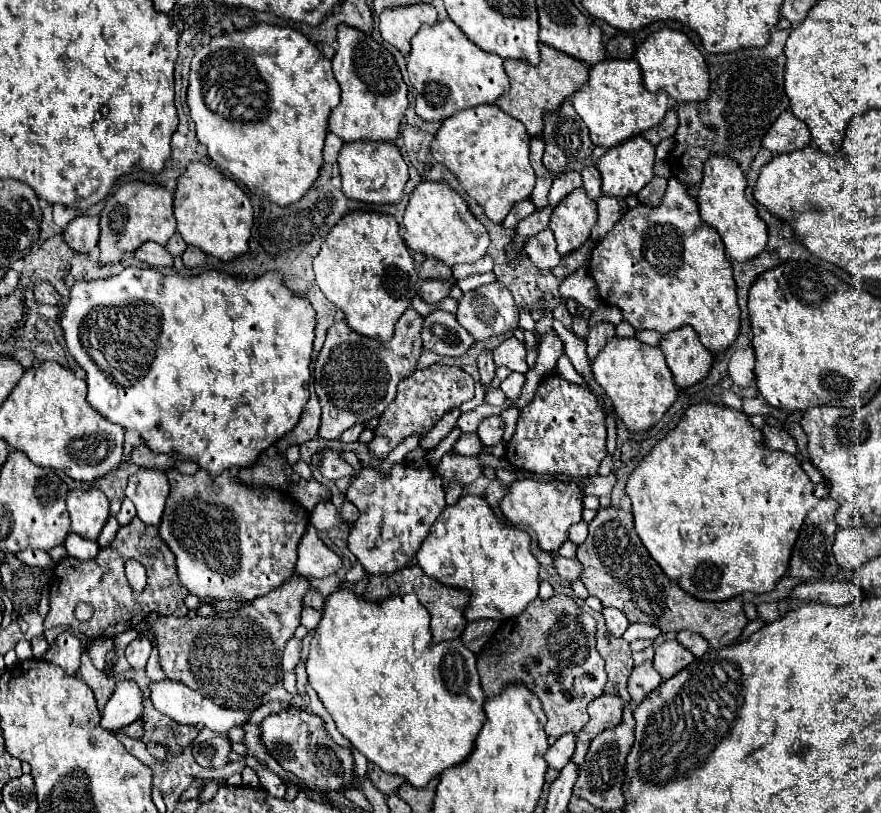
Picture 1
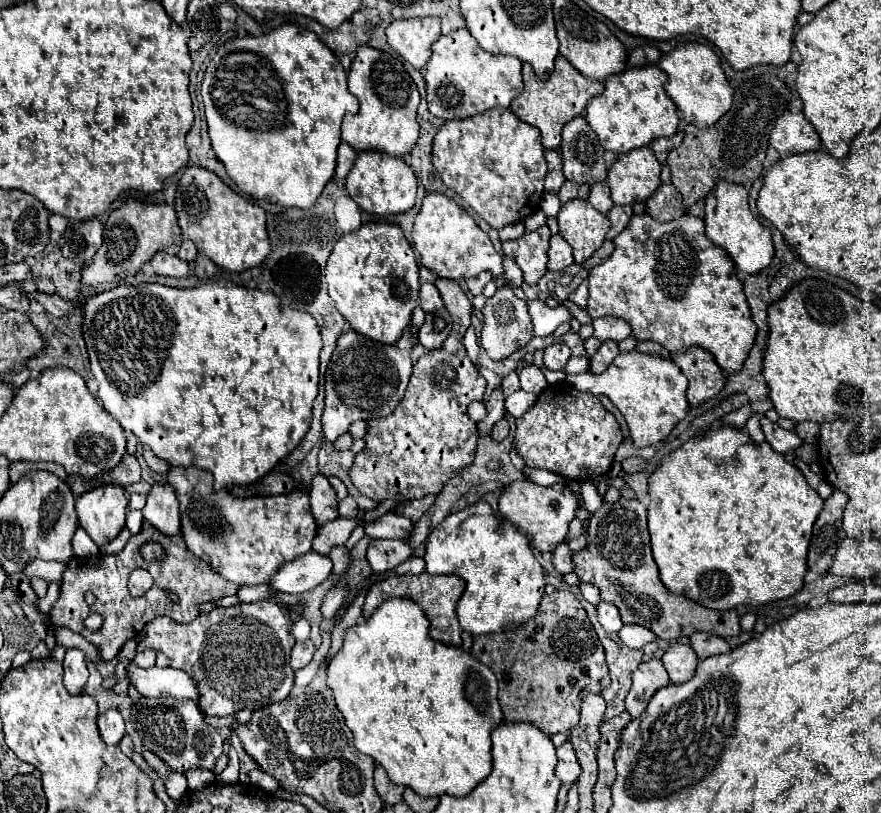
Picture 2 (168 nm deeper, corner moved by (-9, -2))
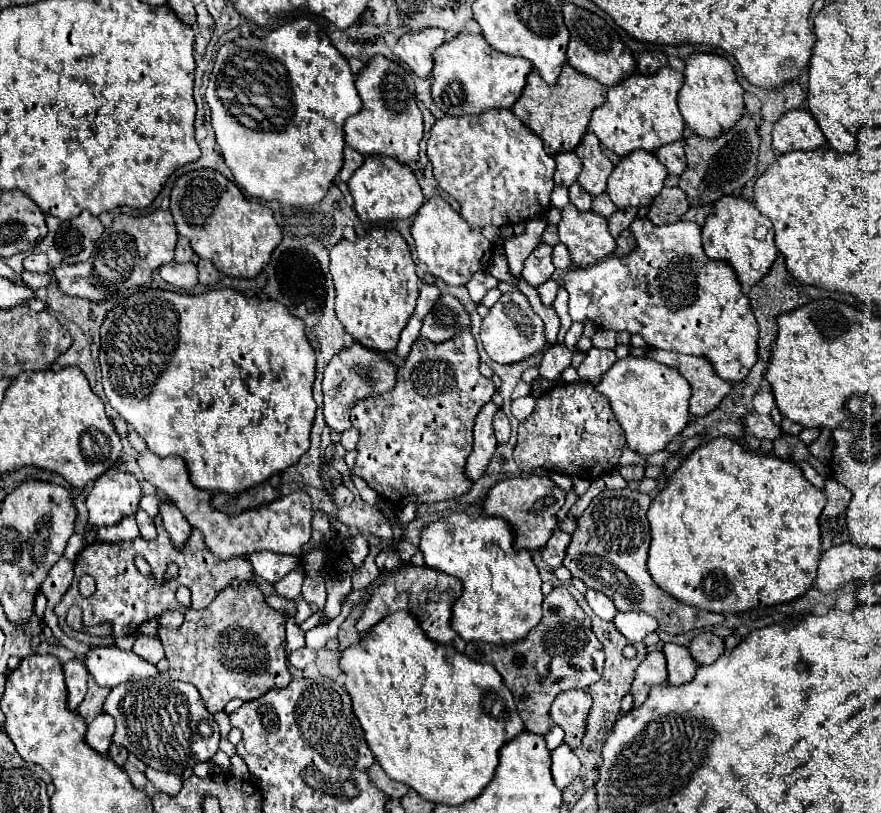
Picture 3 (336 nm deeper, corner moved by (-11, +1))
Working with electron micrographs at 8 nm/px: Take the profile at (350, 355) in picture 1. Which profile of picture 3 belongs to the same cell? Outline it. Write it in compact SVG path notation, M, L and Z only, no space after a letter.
M354 341L350 347L344 347L340 353L336 353L336 357L330 359L330 363L324 369L322 389L324 389L324 417L328 427L338 433L346 431L350 427L352 405L356 405L356 401L370 399L374 395L394 389L396 377L398 367L392 361L388 361L386 353L368 349L358 341Z

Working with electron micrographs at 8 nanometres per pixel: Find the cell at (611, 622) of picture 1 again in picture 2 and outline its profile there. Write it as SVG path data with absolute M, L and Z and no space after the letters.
M598 602L596 614L598 614L598 622L604 626L606 632L618 632L618 628L622 628L622 620L620 620L618 608L614 604Z

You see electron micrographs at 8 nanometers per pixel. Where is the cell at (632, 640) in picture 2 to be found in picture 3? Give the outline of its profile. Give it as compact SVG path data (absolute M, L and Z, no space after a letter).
M618 613L614 617L614 625L630 643L640 643L648 633L658 629L656 619L646 613Z

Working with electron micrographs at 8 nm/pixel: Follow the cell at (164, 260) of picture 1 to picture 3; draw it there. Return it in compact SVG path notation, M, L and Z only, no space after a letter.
M170 261L168 265L162 265L158 271L166 283L180 287L180 289L190 289L198 283L198 269L194 263L180 265L176 261Z

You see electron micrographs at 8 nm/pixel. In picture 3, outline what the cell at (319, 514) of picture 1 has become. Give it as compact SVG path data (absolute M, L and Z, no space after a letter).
M452 513L440 521L434 521L434 523L428 523L420 529L420 551L424 553L424 561L430 569L438 569L438 571L444 571L448 575L454 575L462 581L462 595L458 598L458 601L452 605L452 629L464 639L464 641L486 641L486 643L512 643L512 641L518 641L518 639L524 639L542 619L542 602L544 595L540 591L540 585L542 585L542 579L538 575L538 569L532 561L532 555L526 551L526 549L516 549L514 547L514 541L516 541L516 533L512 529L512 525L502 519L502 517L490 517L490 515L484 515L480 513L478 517L476 515L468 515L468 513Z

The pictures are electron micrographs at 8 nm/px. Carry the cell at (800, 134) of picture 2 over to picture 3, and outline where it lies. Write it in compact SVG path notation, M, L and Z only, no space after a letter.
M792 109L774 123L774 149L778 153L810 151L824 145L826 137L816 119L806 109Z

